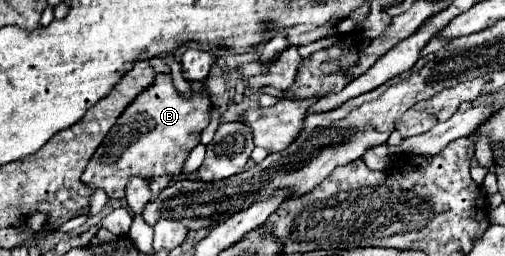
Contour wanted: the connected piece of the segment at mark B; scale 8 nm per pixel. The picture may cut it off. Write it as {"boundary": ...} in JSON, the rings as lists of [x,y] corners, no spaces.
{"boundary":[[[220,66],[210,68],[210,74],[202,82],[202,90],[192,92],[190,98],[184,98],[174,88],[170,74],[156,74],[154,82],[126,106],[122,116],[118,116],[116,124],[106,134],[104,142],[86,166],[82,182],[102,188],[110,198],[122,198],[130,176],[176,178],[188,152],[200,144],[200,132],[210,124],[212,100],[224,92],[226,72]]]}

